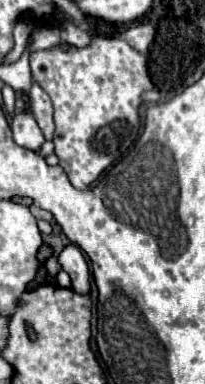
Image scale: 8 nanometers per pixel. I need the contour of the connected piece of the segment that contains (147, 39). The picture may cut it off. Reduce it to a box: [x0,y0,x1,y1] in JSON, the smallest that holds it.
[123,22,155,53]

